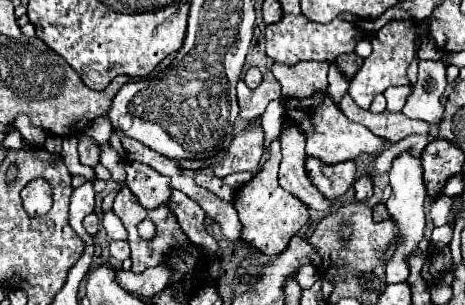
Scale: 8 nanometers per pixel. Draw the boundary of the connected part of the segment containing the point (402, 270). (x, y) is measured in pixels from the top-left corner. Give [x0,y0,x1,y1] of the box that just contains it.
[385,153,427,283]

